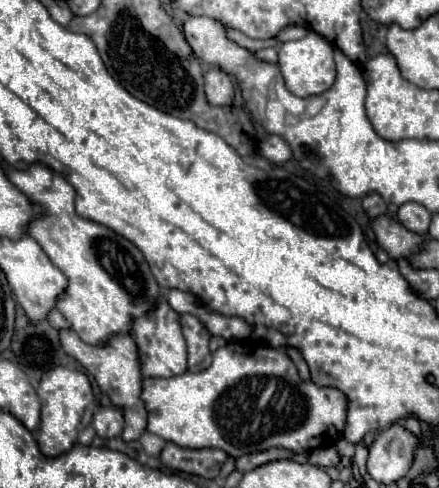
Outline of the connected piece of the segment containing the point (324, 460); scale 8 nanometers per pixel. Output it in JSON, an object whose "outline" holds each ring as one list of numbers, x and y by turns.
{"outline":[[335,447,330,448,316,448,316,450,312,450,312,454,310,454,310,464,314,464,314,466,326,466,326,468,334,468,336,464,340,462,340,454,338,454,338,450]]}

